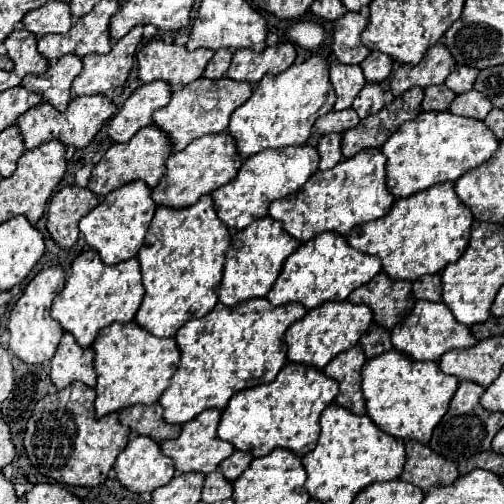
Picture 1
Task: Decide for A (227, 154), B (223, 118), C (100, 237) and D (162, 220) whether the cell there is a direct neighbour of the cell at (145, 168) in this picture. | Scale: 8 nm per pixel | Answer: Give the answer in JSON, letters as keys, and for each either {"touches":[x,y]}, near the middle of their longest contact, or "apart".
{"A":{"touches":[165,170]},"B":{"touches":[165,133]},"C":{"touches":[126,184]},"D":"apart"}

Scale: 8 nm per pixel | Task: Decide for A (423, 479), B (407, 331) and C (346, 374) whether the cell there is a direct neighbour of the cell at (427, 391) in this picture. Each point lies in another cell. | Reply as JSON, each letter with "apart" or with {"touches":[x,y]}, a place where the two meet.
{"A":{"touches":[417,440]},"B":{"touches":[413,357]},"C":{"touches":[361,387]}}

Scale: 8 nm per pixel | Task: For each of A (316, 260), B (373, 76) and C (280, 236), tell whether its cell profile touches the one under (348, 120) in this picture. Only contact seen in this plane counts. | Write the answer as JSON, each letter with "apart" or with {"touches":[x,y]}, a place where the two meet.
{"A":"apart","B":"apart","C":"apart"}

